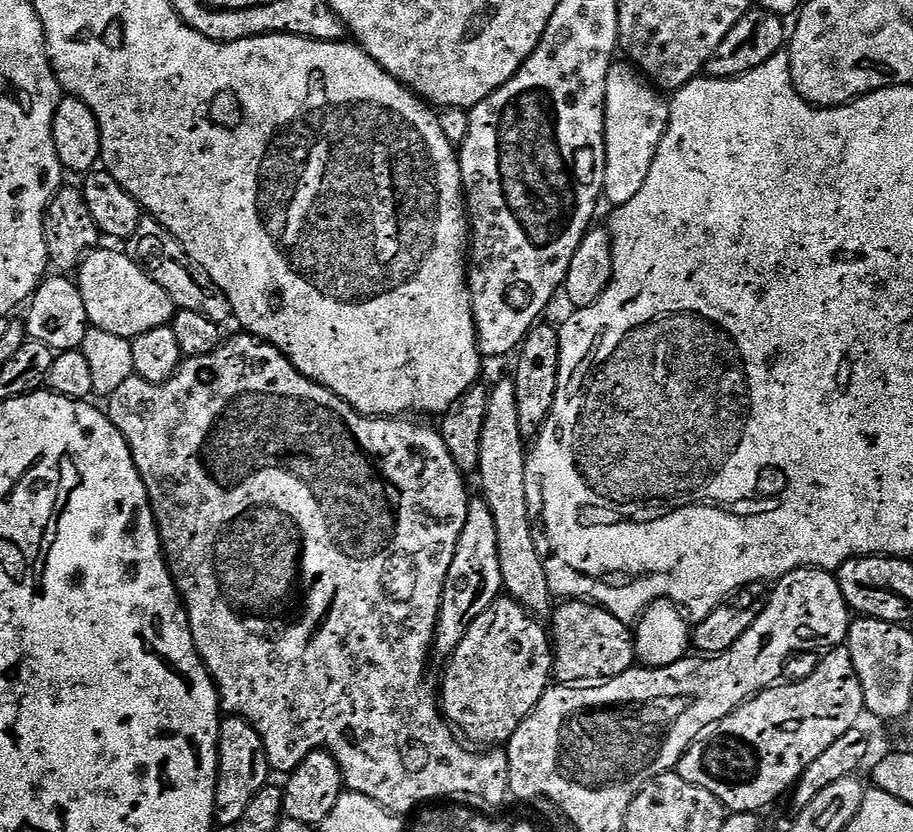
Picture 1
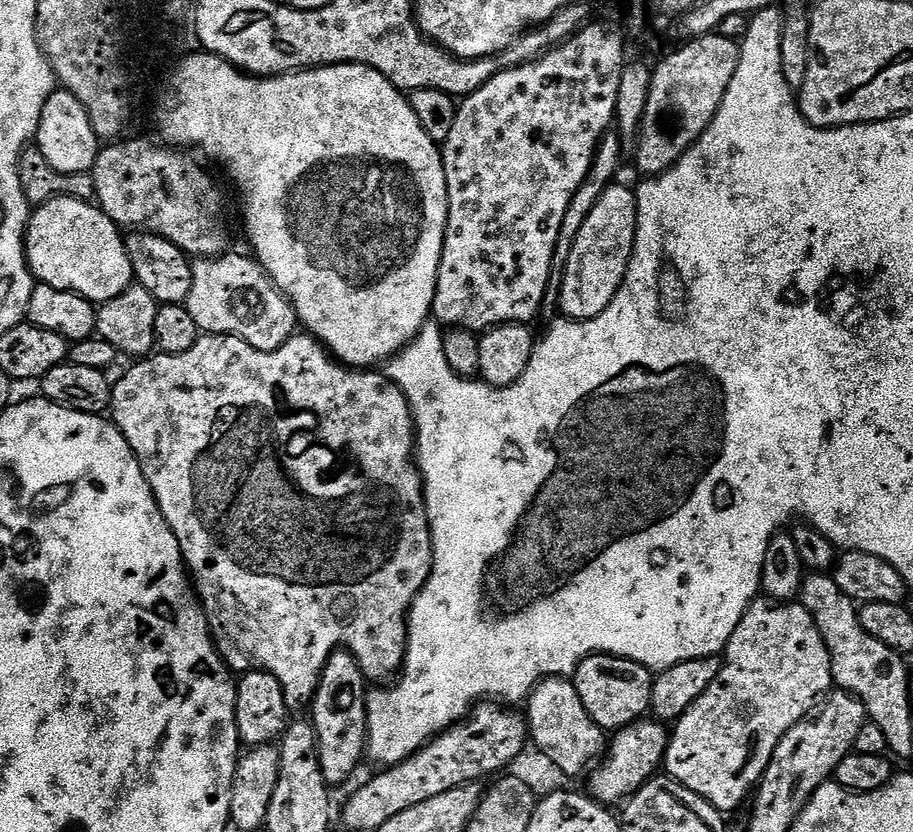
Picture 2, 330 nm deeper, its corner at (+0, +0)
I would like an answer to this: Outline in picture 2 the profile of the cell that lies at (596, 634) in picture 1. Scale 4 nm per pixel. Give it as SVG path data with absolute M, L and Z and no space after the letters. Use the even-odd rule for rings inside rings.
M588 656L577 665L574 683L578 690L578 698L582 698L582 706L586 706L586 714L590 714L592 721L601 730L627 728L629 724L647 717L652 707L653 669L627 660L625 656Z

